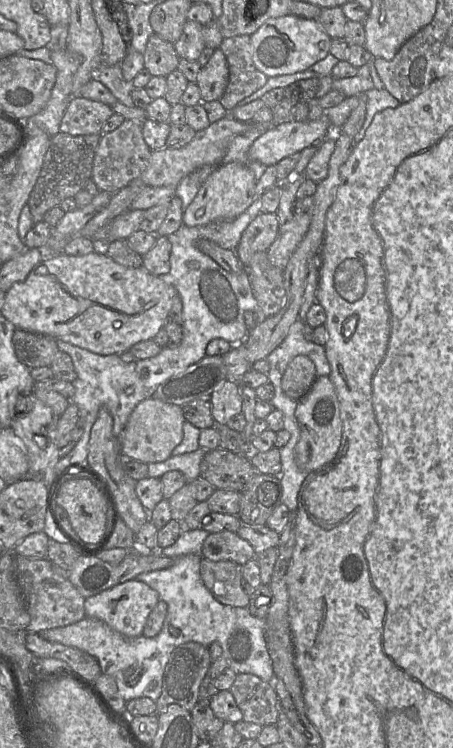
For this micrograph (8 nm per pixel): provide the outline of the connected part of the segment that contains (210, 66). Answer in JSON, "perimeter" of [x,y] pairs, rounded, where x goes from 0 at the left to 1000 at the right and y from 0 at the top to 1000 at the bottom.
{"perimeter":[[[475,66],[461,82],[442,91],[433,112],[442,119],[446,136],[483,134],[506,108],[506,91],[497,72]]]}

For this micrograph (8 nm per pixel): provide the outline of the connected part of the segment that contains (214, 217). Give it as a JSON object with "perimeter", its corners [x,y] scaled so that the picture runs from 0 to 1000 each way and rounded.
{"perimeter":[[[510,217],[481,221],[450,242],[419,274],[406,281],[404,301],[450,302],[525,290],[567,262],[563,258],[565,243],[561,231],[543,219]]]}

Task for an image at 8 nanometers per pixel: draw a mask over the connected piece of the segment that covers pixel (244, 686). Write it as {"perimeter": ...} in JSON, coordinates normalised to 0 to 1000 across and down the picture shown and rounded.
{"perimeter":[[[523,901],[508,924],[519,933],[523,944],[534,951],[539,964],[576,971],[609,969],[623,947],[605,920],[605,913],[583,912],[561,901]]]}

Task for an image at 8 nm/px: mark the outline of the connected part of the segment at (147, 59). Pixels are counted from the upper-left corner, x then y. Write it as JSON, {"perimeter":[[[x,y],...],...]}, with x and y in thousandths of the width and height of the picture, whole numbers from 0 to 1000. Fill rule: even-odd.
{"perimeter":[[[342,44],[329,49],[316,78],[318,91],[336,102],[366,103],[393,91],[397,76],[382,59],[358,52]]]}

